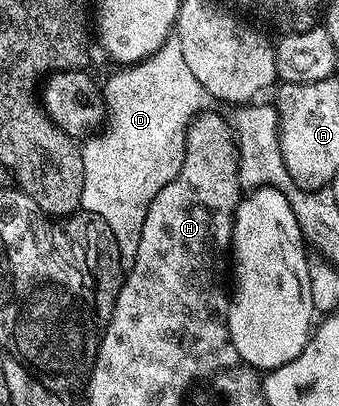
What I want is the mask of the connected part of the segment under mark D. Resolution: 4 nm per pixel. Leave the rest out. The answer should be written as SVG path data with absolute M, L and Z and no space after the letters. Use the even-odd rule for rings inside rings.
M172 35L164 42L164 46L145 57L143 61L137 61L129 64L121 73L116 73L108 82L103 82L102 92L104 94L104 102L106 104L107 114L112 117L112 127L102 136L93 135L83 142L80 154L82 155L82 167L84 168L84 186L82 187L82 199L80 200L80 209L85 213L93 213L94 215L106 219L106 223L110 227L110 231L114 231L114 239L116 246L120 248L120 257L124 259L131 258L136 252L136 244L140 238L140 228L144 222L146 211L150 207L150 203L154 199L154 195L158 195L158 191L162 191L162 187L166 187L166 183L170 183L178 175L178 171L184 162L184 141L188 137L188 127L192 124L192 118L201 112L204 99L206 100L205 89L194 75L194 71L190 69L186 58L183 55L182 43L179 36Z

